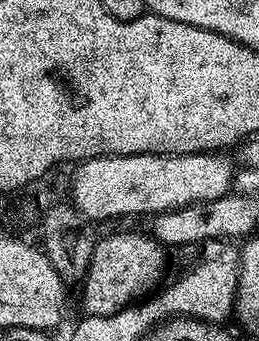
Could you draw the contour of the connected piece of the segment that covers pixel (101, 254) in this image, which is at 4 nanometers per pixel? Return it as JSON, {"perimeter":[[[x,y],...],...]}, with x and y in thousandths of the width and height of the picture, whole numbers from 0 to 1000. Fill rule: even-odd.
{"perimeter":[[[448,680],[425,692],[390,689],[367,707],[340,798],[317,824],[324,848],[309,856],[309,880],[324,889],[320,924],[421,927],[598,859],[637,818],[633,783],[649,762],[633,739],[637,718],[583,686]]]}

